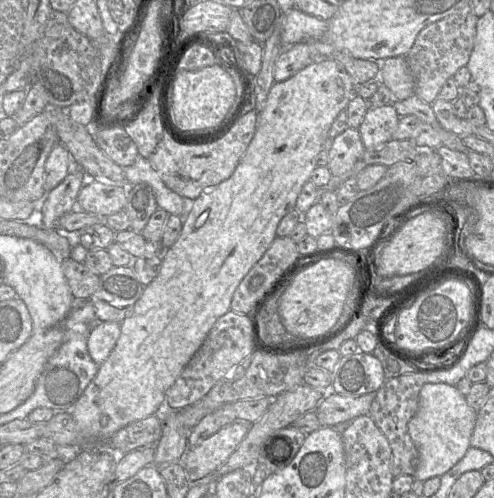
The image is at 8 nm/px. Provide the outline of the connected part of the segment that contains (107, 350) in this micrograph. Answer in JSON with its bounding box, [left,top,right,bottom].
[87,322,120,365]

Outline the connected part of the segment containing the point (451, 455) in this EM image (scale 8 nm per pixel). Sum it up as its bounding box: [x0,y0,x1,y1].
[408,383,476,482]

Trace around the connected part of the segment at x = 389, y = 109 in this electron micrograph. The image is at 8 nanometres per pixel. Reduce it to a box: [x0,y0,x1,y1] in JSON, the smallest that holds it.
[358,104,399,149]

